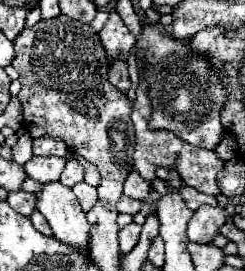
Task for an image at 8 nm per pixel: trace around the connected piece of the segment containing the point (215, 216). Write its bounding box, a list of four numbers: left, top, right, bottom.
[187,206,227,244]

